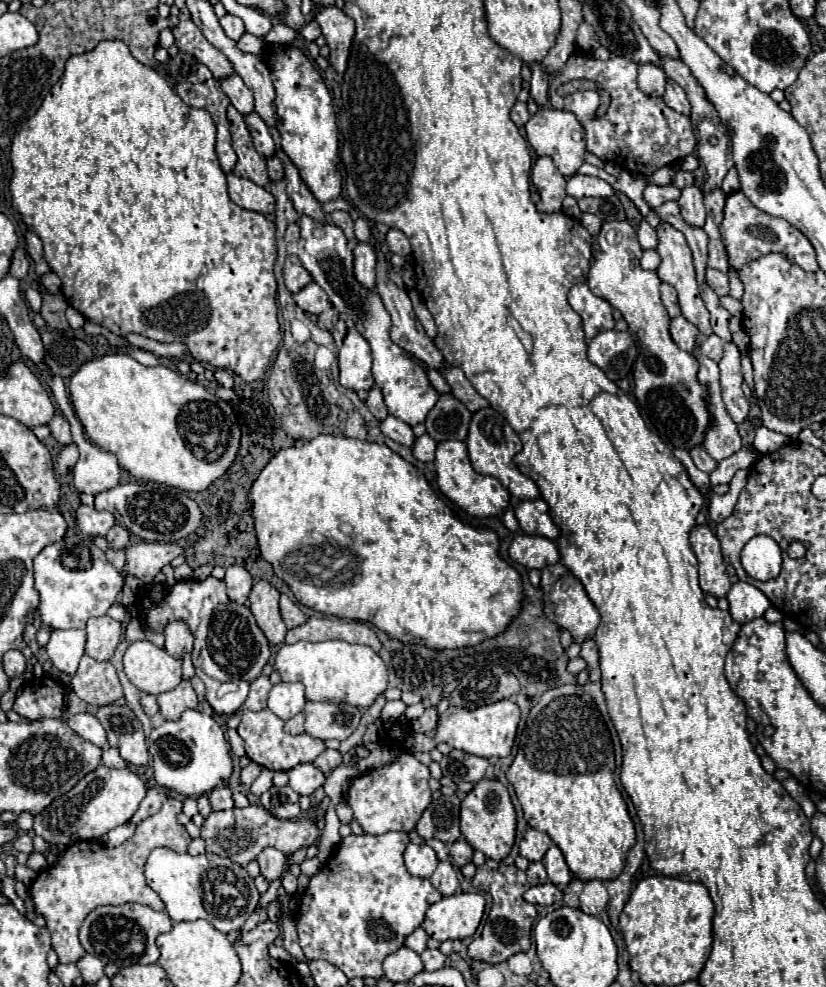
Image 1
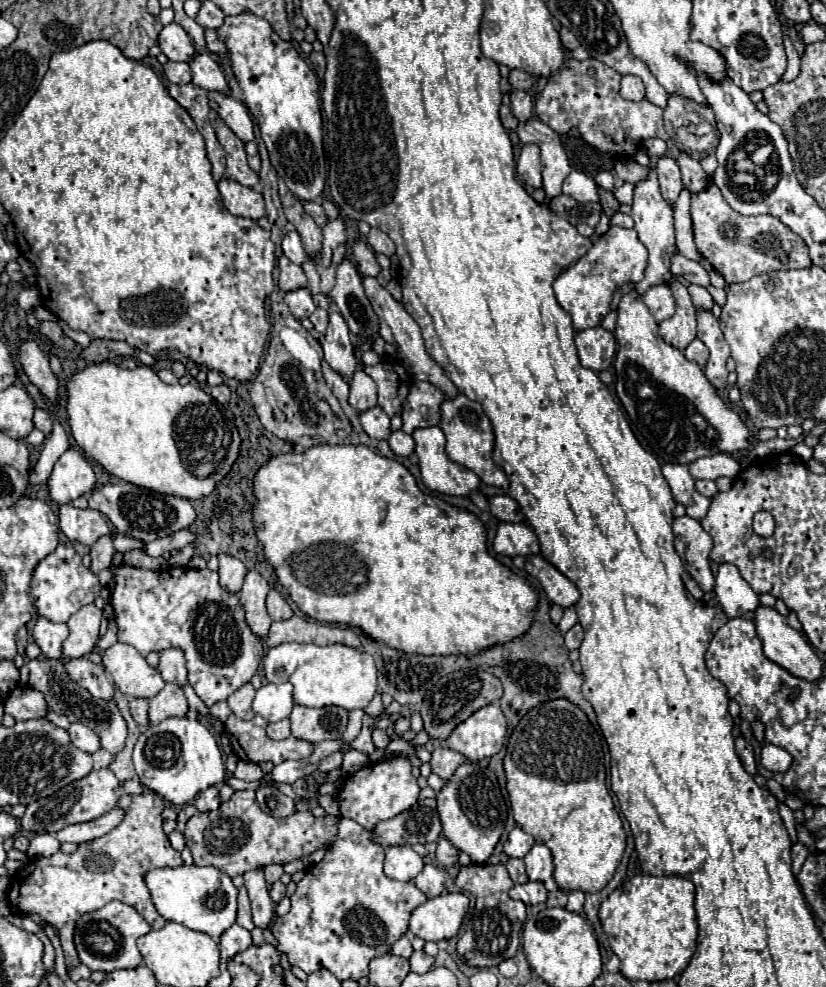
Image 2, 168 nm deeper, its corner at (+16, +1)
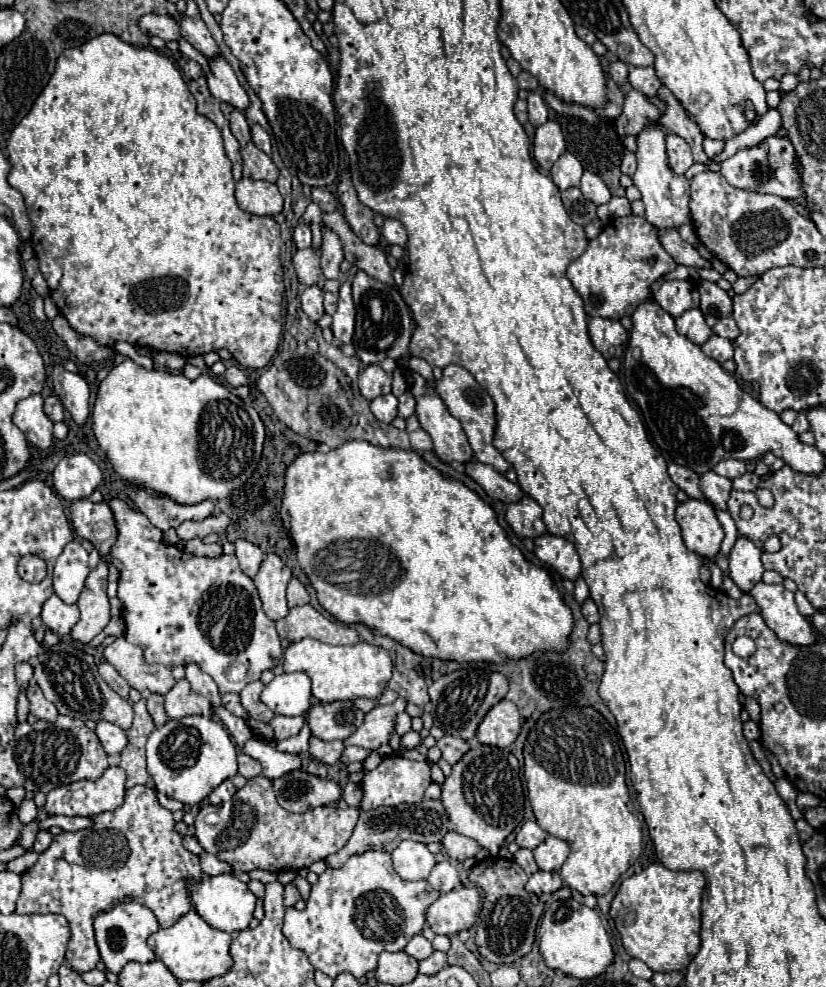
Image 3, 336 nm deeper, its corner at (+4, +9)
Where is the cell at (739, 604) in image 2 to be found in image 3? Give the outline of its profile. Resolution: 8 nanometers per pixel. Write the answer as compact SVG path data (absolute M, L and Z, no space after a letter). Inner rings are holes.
M738 538L728 560L730 560L730 578L736 582L736 586L742 592L750 592L756 582L762 580L762 562L760 562L762 550L756 548L748 538Z

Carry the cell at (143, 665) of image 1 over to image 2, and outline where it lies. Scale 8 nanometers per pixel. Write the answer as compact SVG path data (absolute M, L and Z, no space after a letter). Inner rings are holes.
M116 642L102 652L102 666L126 696L152 698L164 688L160 672L150 668L146 658L134 646Z

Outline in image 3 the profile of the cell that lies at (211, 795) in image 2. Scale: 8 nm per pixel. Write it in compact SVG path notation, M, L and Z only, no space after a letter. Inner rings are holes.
M224 780L220 786L216 786L216 788L210 792L208 800L210 800L210 804L222 804L222 802L230 800L230 798L234 796L234 792L236 792L236 788L234 788L232 780Z

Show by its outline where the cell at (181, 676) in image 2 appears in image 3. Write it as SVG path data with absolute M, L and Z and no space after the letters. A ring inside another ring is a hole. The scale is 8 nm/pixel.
M188 664L188 666L186 666L186 680L190 682L192 690L198 692L198 694L202 694L202 696L206 696L212 706L218 706L218 704L220 704L218 686L214 684L214 680L212 680L208 674L204 674L204 672L200 670L200 666Z

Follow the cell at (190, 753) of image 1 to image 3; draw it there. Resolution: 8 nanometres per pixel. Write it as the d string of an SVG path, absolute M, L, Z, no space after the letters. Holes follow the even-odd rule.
M186 716L180 720L168 720L164 726L154 728L146 742L148 774L152 776L156 790L182 804L202 802L220 782L236 774L236 746L222 722L206 716Z

